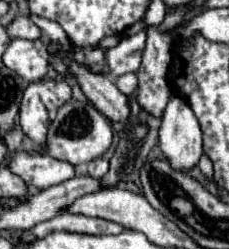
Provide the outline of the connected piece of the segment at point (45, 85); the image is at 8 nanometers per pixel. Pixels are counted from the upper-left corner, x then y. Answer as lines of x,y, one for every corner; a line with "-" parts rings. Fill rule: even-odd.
37,81
29,83
21,99
21,129
35,145
43,145
47,125
55,119
55,113
71,99
71,87
65,81

